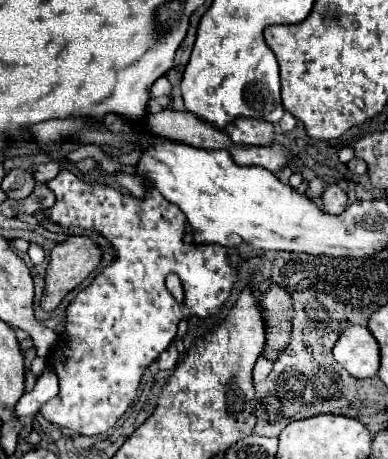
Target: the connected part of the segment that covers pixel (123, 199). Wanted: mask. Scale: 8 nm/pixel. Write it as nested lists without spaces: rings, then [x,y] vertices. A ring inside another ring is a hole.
[[[61,169],[59,175],[57,175],[55,179],[51,179],[47,185],[49,185],[49,189],[57,195],[55,205],[53,205],[51,209],[45,211],[49,219],[53,219],[53,221],[57,221],[57,223],[61,223],[61,225],[65,225],[65,227],[95,229],[95,231],[99,231],[101,235],[105,235],[107,241],[109,241],[109,243],[113,245],[113,249],[115,249],[115,261],[111,263],[111,267],[105,267],[105,269],[93,279],[93,283],[91,283],[87,289],[83,289],[83,291],[71,301],[71,305],[67,307],[67,327],[65,327],[65,335],[67,335],[67,337],[65,337],[63,343],[57,345],[57,351],[51,355],[53,369],[57,371],[57,377],[59,377],[59,395],[53,397],[53,399],[49,399],[49,401],[47,401],[45,405],[41,405],[41,409],[39,409],[39,413],[41,413],[49,423],[53,423],[53,425],[57,425],[57,427],[63,427],[63,429],[71,429],[71,431],[75,431],[75,433],[79,433],[79,435],[91,437],[91,435],[99,435],[99,433],[105,433],[107,429],[111,429],[111,427],[115,425],[115,421],[127,411],[127,407],[131,405],[131,401],[133,401],[135,395],[137,395],[137,387],[139,387],[139,381],[141,381],[143,371],[145,371],[145,369],[149,367],[149,363],[155,361],[155,359],[169,347],[169,343],[175,339],[175,335],[177,335],[177,325],[179,325],[179,321],[181,321],[183,317],[191,317],[191,315],[209,317],[209,315],[215,315],[215,313],[221,309],[221,305],[223,305],[223,303],[227,301],[227,297],[231,295],[231,287],[233,287],[233,281],[235,281],[235,269],[229,265],[227,251],[225,251],[223,247],[219,247],[219,245],[207,245],[207,247],[205,247],[205,245],[197,245],[197,247],[195,247],[195,245],[185,245],[185,243],[183,243],[185,215],[181,213],[181,209],[179,209],[177,205],[173,205],[173,203],[169,203],[165,197],[161,197],[161,193],[157,193],[157,189],[147,189],[147,193],[145,193],[143,199],[135,199],[133,195],[123,195],[121,191],[117,191],[117,189],[113,189],[113,187],[89,185],[89,183],[81,181],[77,175],[73,175],[73,173],[67,171],[67,169]],[[167,273],[177,273],[177,275],[181,277],[183,289],[185,289],[185,305],[179,305],[179,303],[175,301],[175,297],[167,291],[167,287],[165,287],[165,277],[167,277]]]

